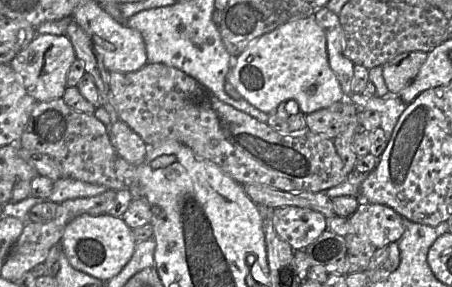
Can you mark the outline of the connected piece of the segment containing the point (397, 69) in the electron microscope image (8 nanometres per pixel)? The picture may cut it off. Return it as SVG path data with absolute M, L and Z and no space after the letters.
M412 51L403 53L386 62L382 68L389 92L399 94L407 87L417 76L427 56L427 52Z

